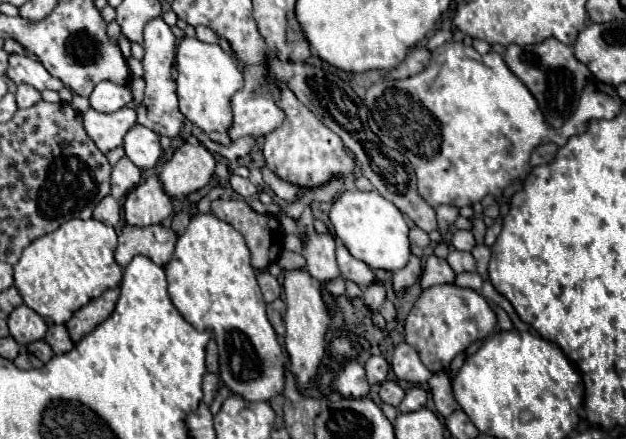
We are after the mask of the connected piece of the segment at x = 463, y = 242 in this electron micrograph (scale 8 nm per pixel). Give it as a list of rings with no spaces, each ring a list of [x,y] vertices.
[[[455,230],[451,242],[457,250],[471,250],[475,246],[475,238],[473,238],[471,230]]]

